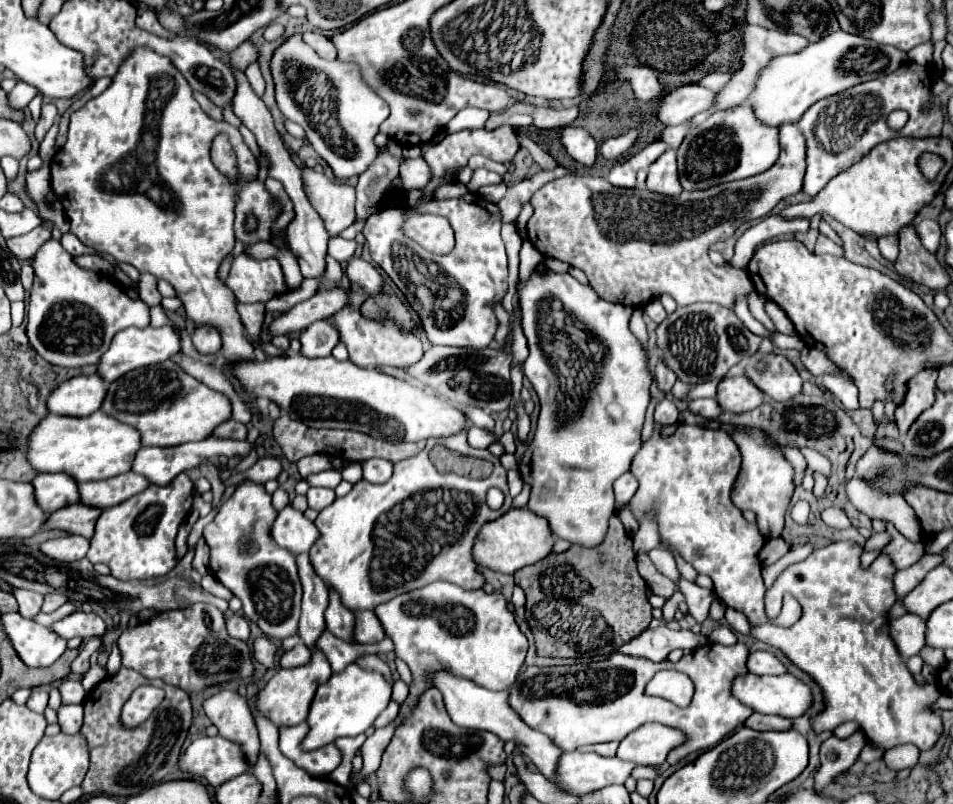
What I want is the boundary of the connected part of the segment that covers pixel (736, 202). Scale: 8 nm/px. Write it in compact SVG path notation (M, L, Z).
M782 125L780 159L772 165L772 169L742 181L730 181L708 189L682 191L676 197L662 197L662 193L652 193L648 189L620 189L600 177L566 175L562 179L546 183L532 195L530 203L534 207L534 215L528 221L528 239L544 257L554 257L572 267L582 269L592 289L604 301L640 307L660 297L662 293L668 293L670 297L676 299L680 307L698 301L712 301L732 309L736 299L740 297L746 299L754 291L752 279L747 270L736 269L729 265L724 267L712 265L708 257L710 245L716 241L726 241L744 221L766 217L780 199L796 195L802 189L804 173L806 173L804 135L800 133L798 125Z

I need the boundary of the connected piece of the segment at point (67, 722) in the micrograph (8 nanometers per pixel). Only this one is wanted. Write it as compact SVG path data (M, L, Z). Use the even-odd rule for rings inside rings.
M60 705L58 709L58 723L64 733L72 735L78 733L84 721L84 707L82 705Z

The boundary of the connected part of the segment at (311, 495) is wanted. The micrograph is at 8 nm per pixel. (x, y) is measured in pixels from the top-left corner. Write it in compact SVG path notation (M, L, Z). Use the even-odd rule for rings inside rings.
M312 487L312 489L308 489L306 497L308 497L308 505L312 509L316 509L316 511L322 511L324 507L332 505L334 499L336 499L334 491L332 489L324 489L324 487Z

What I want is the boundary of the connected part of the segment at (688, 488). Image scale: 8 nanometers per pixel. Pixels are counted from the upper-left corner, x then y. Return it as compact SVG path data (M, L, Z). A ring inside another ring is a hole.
M686 423L656 425L654 435L650 437L650 441L646 441L646 443L642 445L642 449L636 453L630 471L634 473L634 477L636 477L638 483L640 483L640 487L638 487L638 491L636 491L636 497L632 497L632 501L630 501L636 519L640 519L646 511L656 511L656 519L658 519L658 525L660 525L660 537L666 539L670 545L674 545L676 551L678 551L698 573L708 575L708 577L714 581L714 593L716 593L716 597L718 597L726 607L732 607L732 609L736 609L736 611L742 611L742 613L750 619L750 625L764 623L764 617L766 617L766 615L764 615L764 583L762 583L762 575L760 575L762 563L760 563L760 559L758 559L758 553L760 553L760 549L764 547L766 537L760 533L758 527L752 527L752 525L744 519L742 511L740 511L740 509L732 503L732 499L730 499L732 485L734 485L736 475L738 475L738 471L740 471L740 449L738 449L738 445L732 441L732 437L726 435L726 433L722 433L722 431L712 431L712 429L708 429L708 427L696 427L696 425L686 425Z

